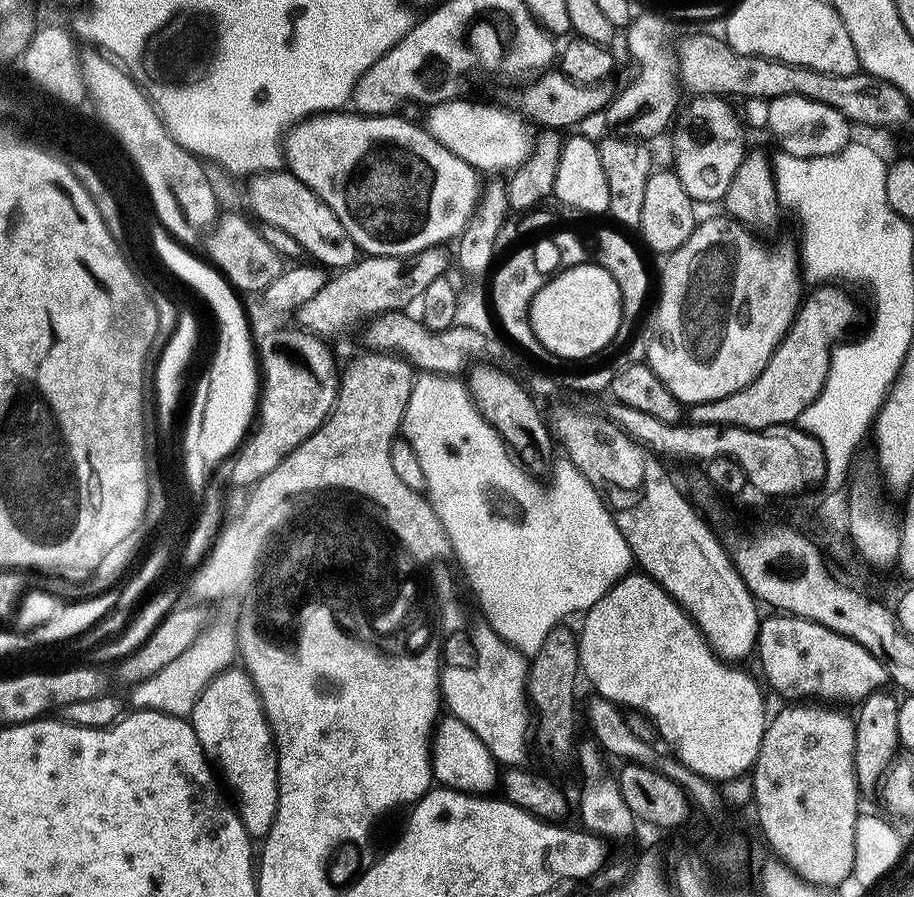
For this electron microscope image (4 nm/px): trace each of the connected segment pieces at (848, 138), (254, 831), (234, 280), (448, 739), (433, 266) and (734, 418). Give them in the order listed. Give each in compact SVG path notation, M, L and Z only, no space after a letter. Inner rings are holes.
M778 98L770 103L770 120L767 127L780 143L779 151L786 156L813 160L836 156L853 143L853 125L838 110L822 106L822 102L810 102L810 98Z
M236 671L222 673L204 691L198 706L194 706L190 723L209 761L222 776L224 771L229 786L236 791L240 799L240 820L245 830L253 838L264 838L276 821L276 811L280 805L280 753L256 684L247 671Z
M221 215L216 221L214 227L207 233L208 236L208 252L212 255L211 263L222 273L225 280L232 288L244 292L257 292L263 294L268 287L278 279L286 271L286 264L281 256L279 256L270 246L269 243L262 238L259 227L251 219L247 220L244 216L228 216Z
M455 718L439 721L432 741L432 774L439 787L449 788L452 792L465 792L468 796L491 797L502 780L501 765L490 754L486 742L482 742L482 738L478 738L466 722Z
M431 248L424 251L420 256L413 256L404 259L403 257L371 256L365 257L347 269L343 269L334 277L329 279L327 285L310 302L297 312L296 319L299 320L299 327L315 337L331 340L360 322L375 319L379 314L386 312L405 311L408 304L421 301L426 292L426 288L438 278L449 273L448 266L452 264L452 258L447 254L448 250L443 248Z
M828 286L816 290L803 301L799 315L770 358L769 366L746 390L730 394L718 402L697 404L691 409L691 423L706 426L742 427L750 431L767 432L783 429L783 424L795 425L806 410L822 394L828 381L832 351L845 339L844 336L856 324L856 308L848 296L835 292Z

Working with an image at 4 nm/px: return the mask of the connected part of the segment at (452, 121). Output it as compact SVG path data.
M466 98L433 105L426 122L425 131L458 158L476 171L505 172L510 174L525 164L536 145L537 131L531 121L518 112L506 112L496 106L468 102Z

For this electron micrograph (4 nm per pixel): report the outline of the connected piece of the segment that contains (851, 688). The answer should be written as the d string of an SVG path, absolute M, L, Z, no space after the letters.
M772 616L761 621L757 653L766 684L768 680L767 687L786 698L785 701L837 698L840 702L852 702L856 706L891 683L888 670L879 657L870 654L852 639L798 616Z

